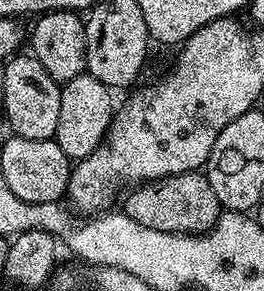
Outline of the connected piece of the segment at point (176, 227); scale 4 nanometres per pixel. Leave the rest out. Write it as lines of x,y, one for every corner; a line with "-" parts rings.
204,172
180,173
170,177
160,177
157,181
146,181
128,190
123,205
124,213
135,223
151,227
151,231
168,233
206,233
222,215
215,190
205,178

